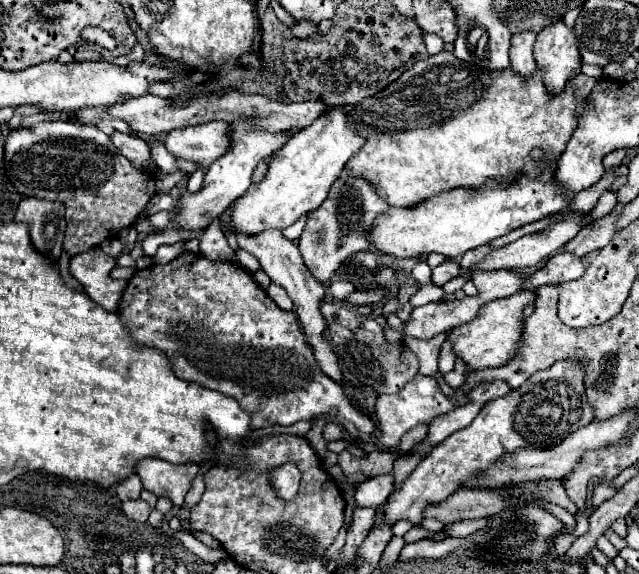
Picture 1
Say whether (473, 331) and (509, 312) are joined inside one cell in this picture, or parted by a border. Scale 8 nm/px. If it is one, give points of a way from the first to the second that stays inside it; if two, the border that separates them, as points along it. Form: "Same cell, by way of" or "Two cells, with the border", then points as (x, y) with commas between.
Same cell, by way of (492, 324)

